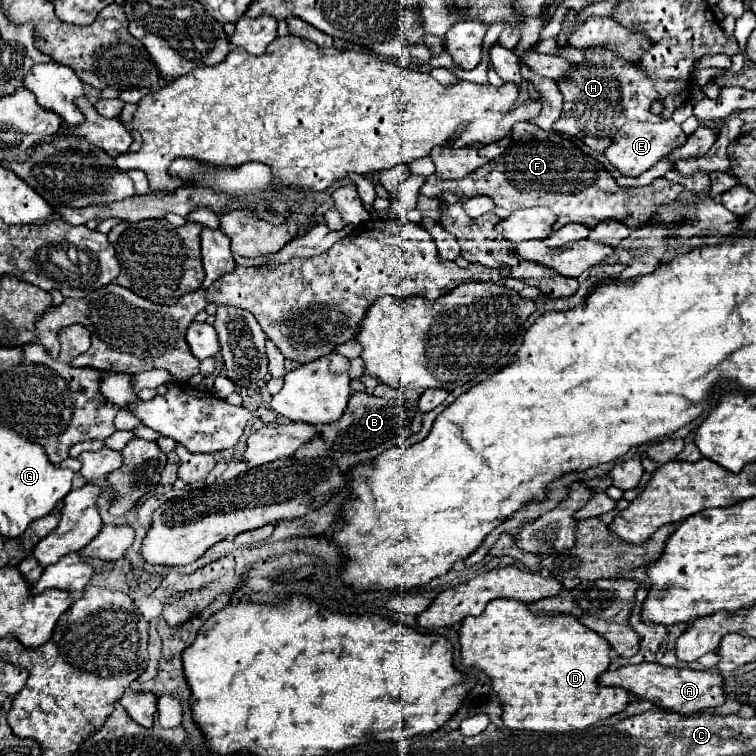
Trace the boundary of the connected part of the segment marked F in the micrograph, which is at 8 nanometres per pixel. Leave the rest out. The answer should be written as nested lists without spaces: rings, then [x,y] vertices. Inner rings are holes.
[[[518,123],[512,129],[512,143],[502,157],[458,181],[436,179],[430,175],[422,185],[422,195],[436,199],[440,199],[444,191],[462,191],[464,199],[488,195],[498,207],[508,211],[544,205],[558,215],[558,221],[554,223],[554,231],[558,231],[568,223],[594,227],[602,221],[622,221],[640,227],[654,217],[658,205],[672,203],[684,191],[682,185],[672,185],[664,177],[646,187],[618,187],[606,169],[596,167],[596,159],[584,155],[576,143],[564,139],[562,135],[546,133],[532,123]]]

